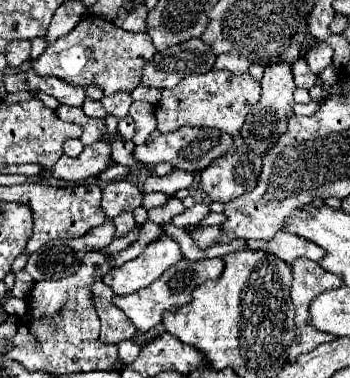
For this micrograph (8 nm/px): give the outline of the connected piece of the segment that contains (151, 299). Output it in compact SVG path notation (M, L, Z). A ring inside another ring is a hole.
M220 257L216 259L204 259L204 261L188 261L182 259L176 265L172 265L168 271L162 273L160 279L150 283L144 289L138 289L138 293L130 295L114 295L112 303L126 313L126 317L136 325L138 331L150 331L162 321L162 313L166 311L176 311L180 305L190 301L190 293L196 285L204 283L206 279L216 279L224 271L224 261Z

